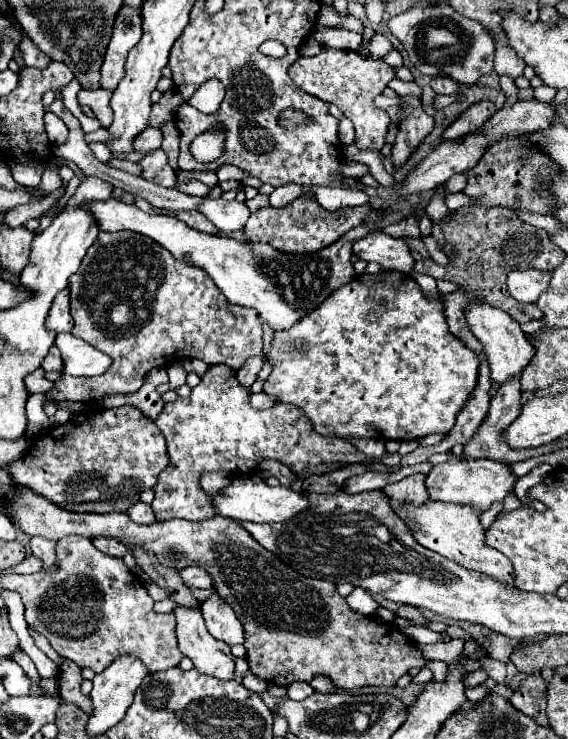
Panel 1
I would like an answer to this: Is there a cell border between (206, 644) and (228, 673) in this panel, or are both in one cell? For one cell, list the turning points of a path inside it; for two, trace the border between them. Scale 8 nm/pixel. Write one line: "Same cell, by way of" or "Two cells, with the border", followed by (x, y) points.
Same cell, by way of (216, 658)

